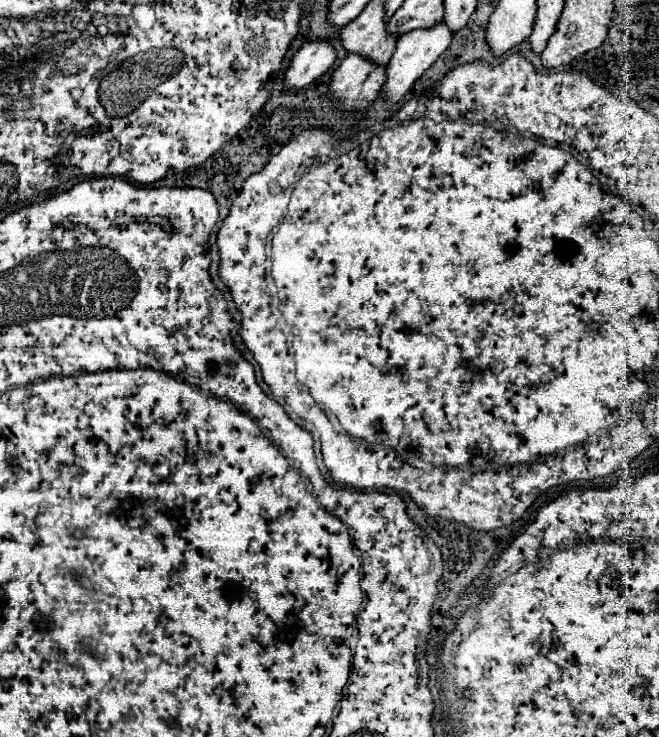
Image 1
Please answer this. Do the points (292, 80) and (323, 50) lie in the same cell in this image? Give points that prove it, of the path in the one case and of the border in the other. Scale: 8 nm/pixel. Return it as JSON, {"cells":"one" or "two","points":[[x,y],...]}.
{"cells":"one","points":[[306,77]]}

